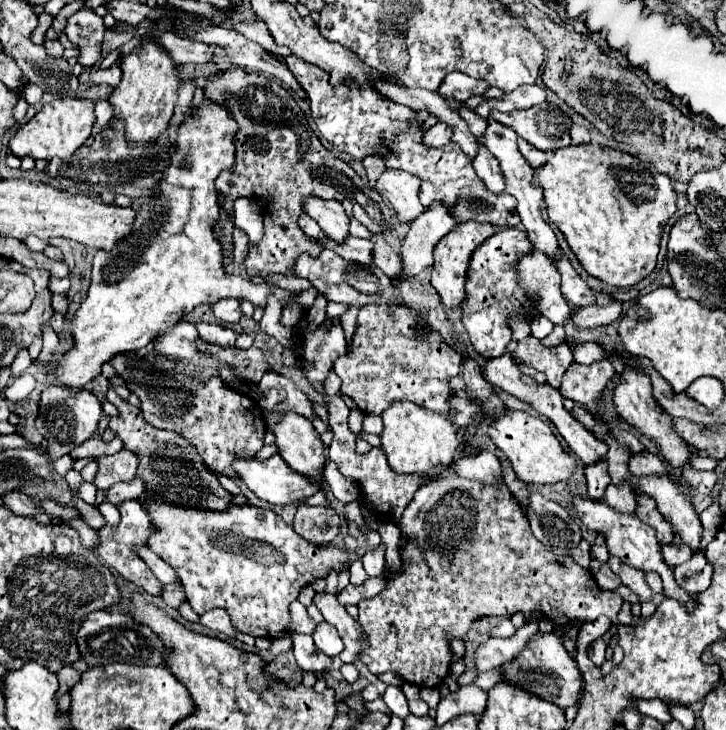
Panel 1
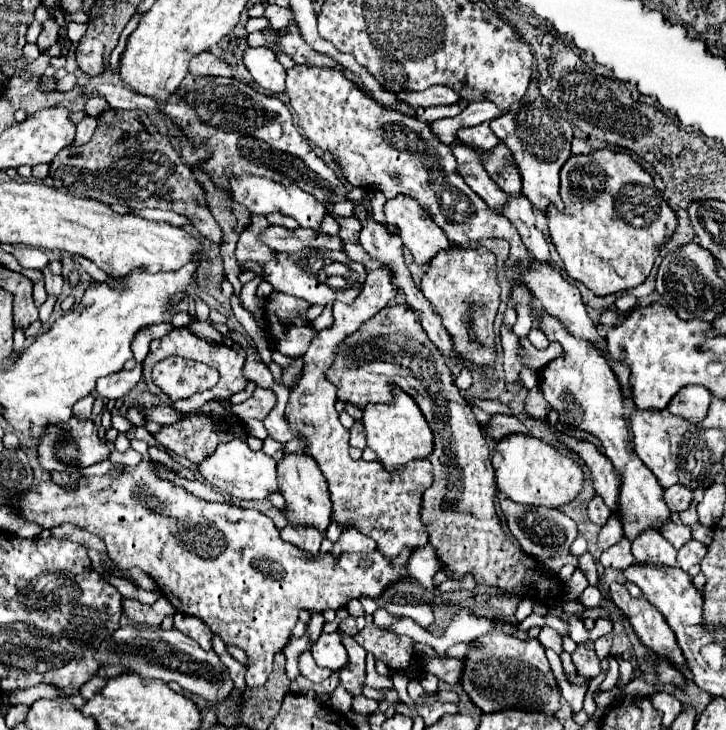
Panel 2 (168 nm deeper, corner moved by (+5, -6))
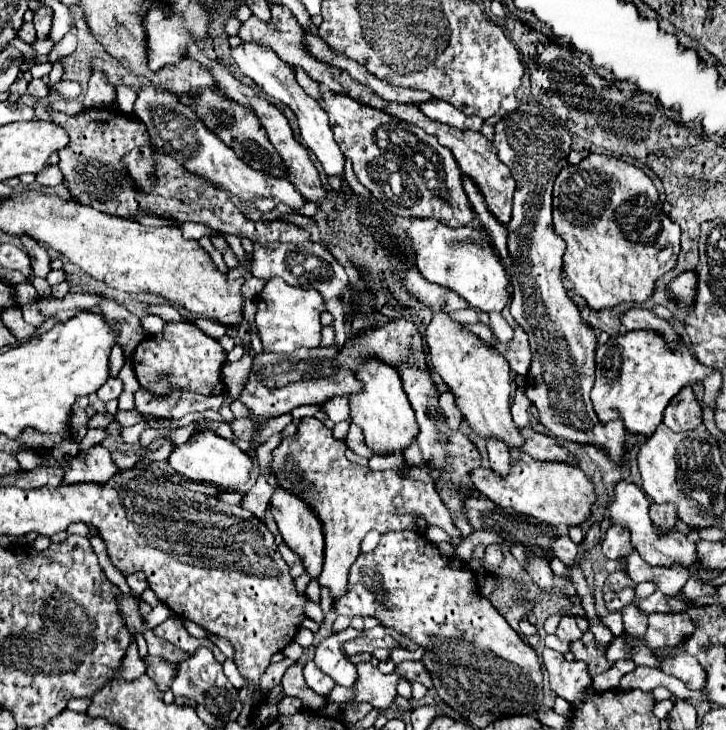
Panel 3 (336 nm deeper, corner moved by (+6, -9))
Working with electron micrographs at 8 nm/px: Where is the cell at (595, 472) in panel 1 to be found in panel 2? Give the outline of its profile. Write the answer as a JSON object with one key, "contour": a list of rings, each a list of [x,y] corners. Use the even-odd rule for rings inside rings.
{"contour":[[[597,496],[589,502],[587,512],[589,512],[591,522],[593,522],[593,524],[597,524],[597,526],[603,526],[603,524],[607,522],[607,518],[611,516],[611,512],[607,510],[607,506],[603,504],[603,498],[597,498]]]}

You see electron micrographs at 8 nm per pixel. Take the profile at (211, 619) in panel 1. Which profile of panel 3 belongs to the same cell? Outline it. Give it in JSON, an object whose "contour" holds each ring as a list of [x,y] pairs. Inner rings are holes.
{"contour":[[[174,615],[168,617],[164,623],[160,623],[158,627],[154,627],[154,633],[156,633],[158,637],[174,643],[176,647],[180,647],[180,649],[186,651],[186,653],[194,653],[198,647],[204,646],[208,647],[214,653],[214,656],[220,663],[224,663],[226,660],[225,655],[210,640],[192,637],[192,635],[186,631],[184,623],[182,623],[178,617],[174,617]]]}

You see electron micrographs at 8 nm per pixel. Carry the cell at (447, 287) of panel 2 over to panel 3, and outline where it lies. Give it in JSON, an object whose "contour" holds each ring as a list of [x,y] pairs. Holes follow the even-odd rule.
{"contour":[[[446,311],[434,313],[428,329],[426,343],[430,349],[430,369],[442,375],[448,389],[456,395],[456,403],[470,423],[470,427],[480,433],[484,439],[494,435],[502,439],[510,449],[520,447],[524,443],[518,427],[510,417],[510,365],[508,361],[490,349],[486,341],[478,341],[470,329],[450,317]],[[490,355],[490,357],[488,357]],[[500,375],[500,377],[498,377]]]}

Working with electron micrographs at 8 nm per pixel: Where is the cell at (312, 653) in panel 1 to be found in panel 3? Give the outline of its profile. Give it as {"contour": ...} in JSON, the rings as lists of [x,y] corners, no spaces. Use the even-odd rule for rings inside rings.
{"contour":[[[308,661],[304,667],[304,679],[308,683],[308,687],[312,687],[318,695],[328,695],[332,691],[332,687],[336,685],[330,677],[326,677],[326,673],[322,673],[314,661]]]}

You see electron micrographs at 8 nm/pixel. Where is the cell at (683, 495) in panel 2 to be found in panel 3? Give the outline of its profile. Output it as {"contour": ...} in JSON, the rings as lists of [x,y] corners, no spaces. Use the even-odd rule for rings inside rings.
{"contour":[[[652,503],[650,507],[650,519],[654,521],[656,527],[660,527],[662,531],[666,529],[672,529],[676,525],[676,519],[678,519],[678,513],[674,513],[674,505],[670,503]]]}

